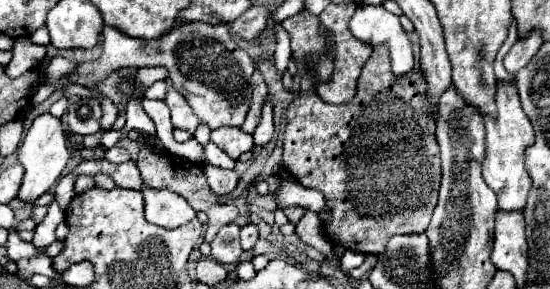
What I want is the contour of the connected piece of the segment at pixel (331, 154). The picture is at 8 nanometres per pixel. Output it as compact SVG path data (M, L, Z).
M376 46L362 68L356 94L346 104L328 104L316 92L302 92L290 106L284 132L284 168L302 186L320 190L328 202L328 214L320 216L320 228L332 244L360 254L382 254L394 234L420 234L428 228L440 186L440 152L434 136L434 120L428 112L424 76L412 70L406 76L392 74L386 46Z

